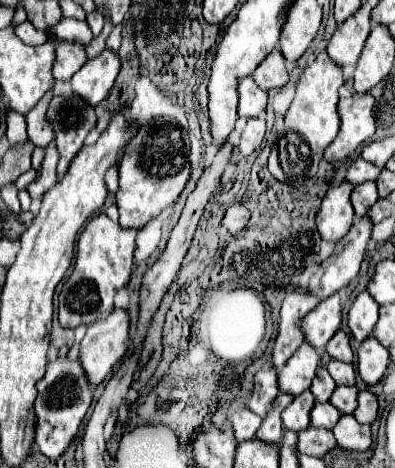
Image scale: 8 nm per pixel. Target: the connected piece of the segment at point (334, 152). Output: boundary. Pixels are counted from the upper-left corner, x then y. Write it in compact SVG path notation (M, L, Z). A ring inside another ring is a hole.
M370 94L364 96L348 96L340 98L338 114L342 120L338 136L326 146L324 160L344 160L350 156L364 140L374 134L374 98Z

